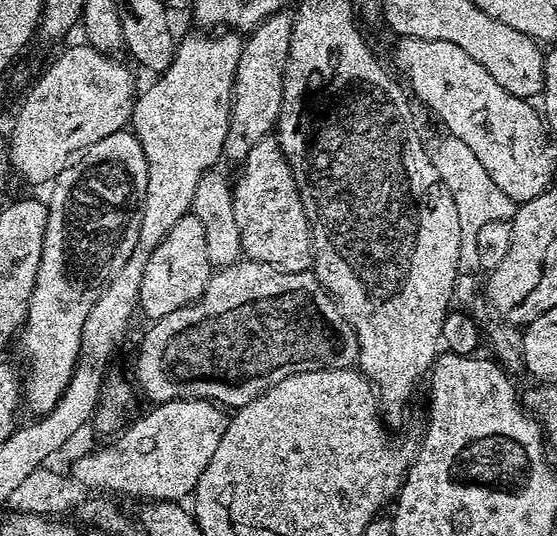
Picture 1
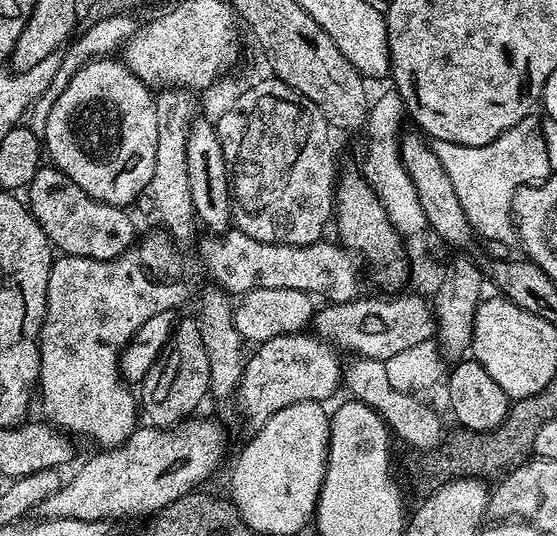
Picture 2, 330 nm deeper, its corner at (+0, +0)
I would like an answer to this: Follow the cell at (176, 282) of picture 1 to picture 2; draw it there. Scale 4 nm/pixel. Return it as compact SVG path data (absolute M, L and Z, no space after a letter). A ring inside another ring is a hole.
M181 319L176 331L156 365L144 375L138 388L138 404L148 415L147 423L154 428L169 430L181 425L192 412L210 396L210 358L206 358L206 346L202 342L199 323L195 319Z

